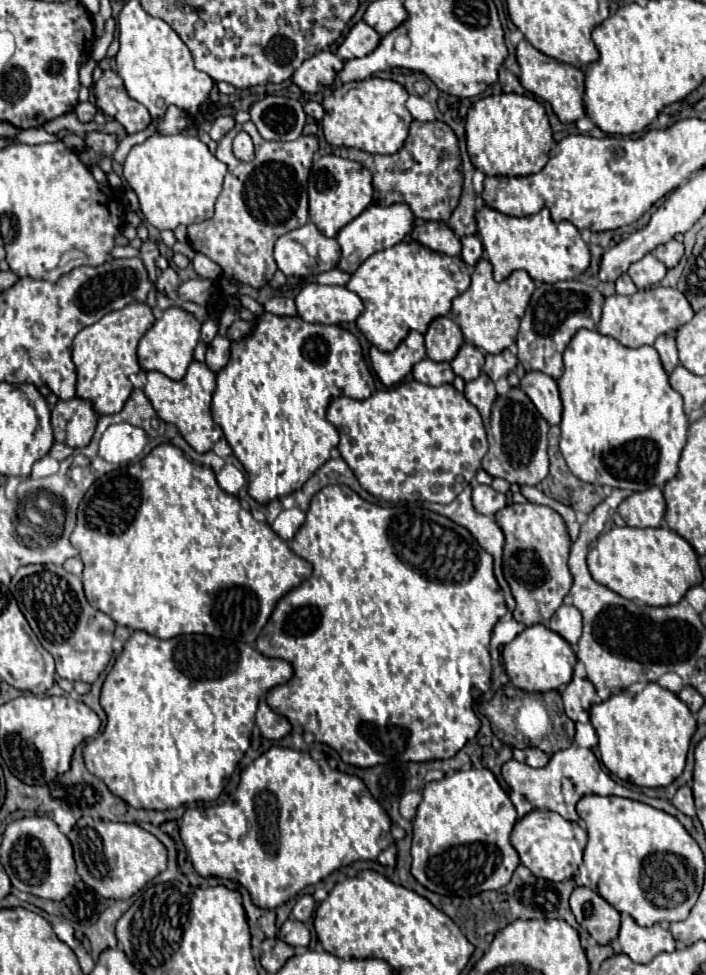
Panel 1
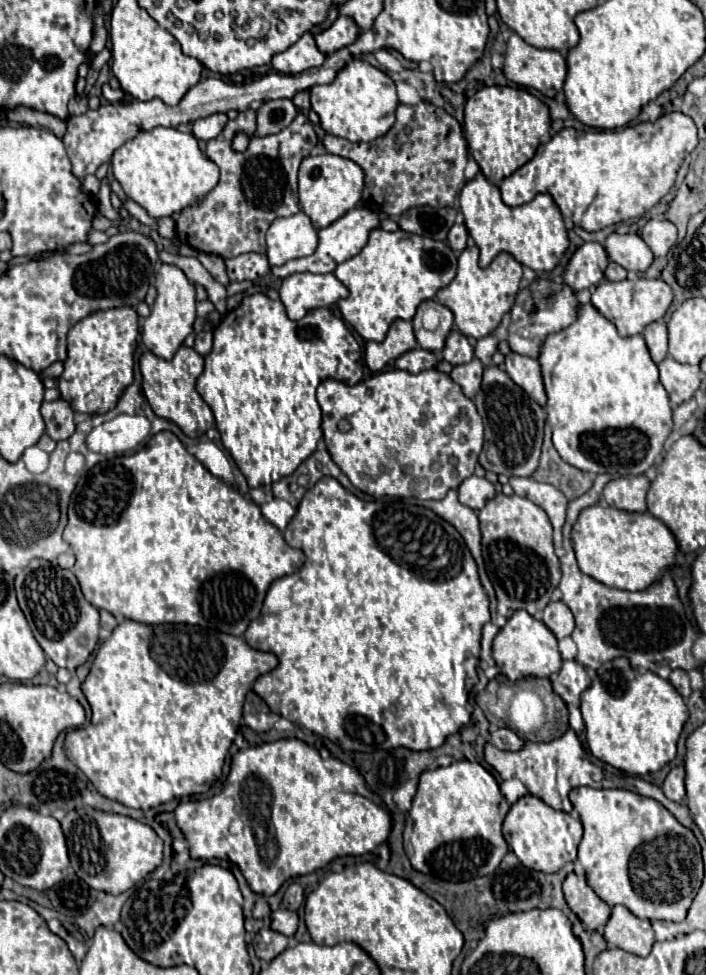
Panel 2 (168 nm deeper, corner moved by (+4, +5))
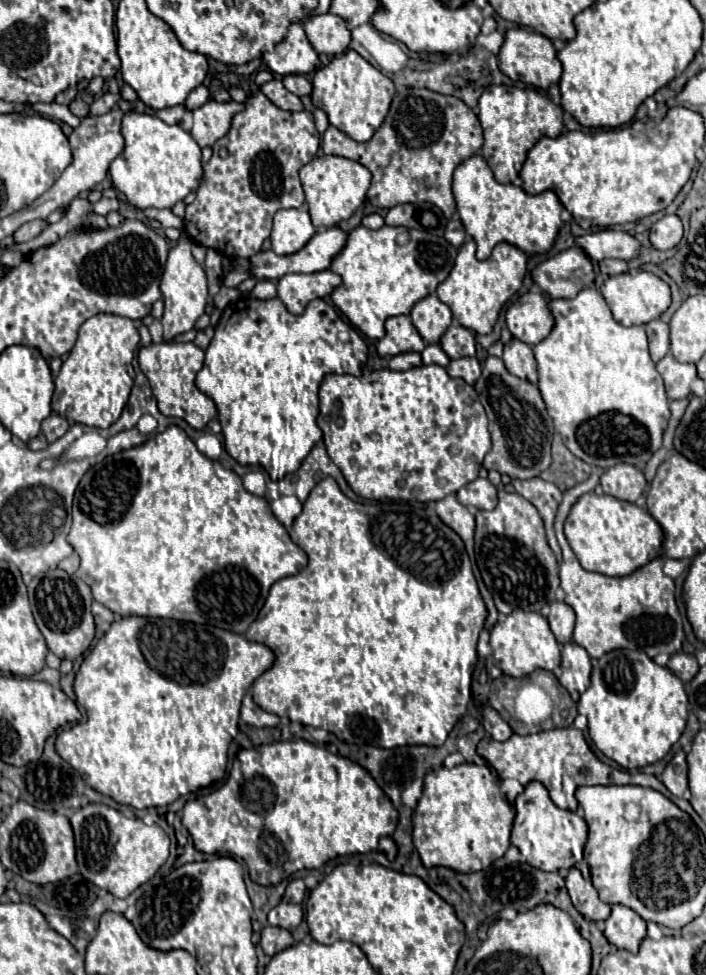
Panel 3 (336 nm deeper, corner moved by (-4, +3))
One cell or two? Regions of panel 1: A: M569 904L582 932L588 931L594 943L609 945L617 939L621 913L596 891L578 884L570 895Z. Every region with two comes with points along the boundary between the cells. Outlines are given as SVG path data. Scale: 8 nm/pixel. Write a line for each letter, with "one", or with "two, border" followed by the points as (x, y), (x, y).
A: one

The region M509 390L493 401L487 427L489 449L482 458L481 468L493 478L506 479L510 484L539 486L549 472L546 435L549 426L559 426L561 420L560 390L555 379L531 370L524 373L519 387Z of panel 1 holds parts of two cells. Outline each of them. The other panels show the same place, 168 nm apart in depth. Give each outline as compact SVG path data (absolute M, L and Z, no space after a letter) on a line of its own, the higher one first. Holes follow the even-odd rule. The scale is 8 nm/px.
M528 370L520 379L519 388L530 397L537 411L549 423L549 426L559 426L561 399L555 379L546 375L546 373L541 373L541 371Z
M511 387L509 390L506 395L497 395L493 401L487 427L489 449L482 458L481 468L493 478L506 479L510 484L539 486L549 472L549 455L546 453L546 435L549 435L549 423L542 418L530 397L522 389Z

